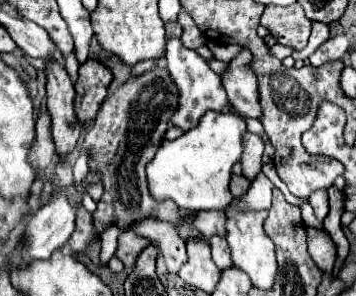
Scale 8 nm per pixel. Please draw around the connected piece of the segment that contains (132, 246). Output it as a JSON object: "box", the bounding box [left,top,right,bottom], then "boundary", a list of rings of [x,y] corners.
{"box":[115,231,149,269],"boundary":[[[123,231],[117,239],[117,251],[115,251],[115,257],[123,261],[125,269],[131,269],[135,265],[135,259],[137,259],[137,253],[141,249],[145,249],[145,245],[149,245],[149,241],[145,237],[139,237],[137,233],[133,231]]]}

